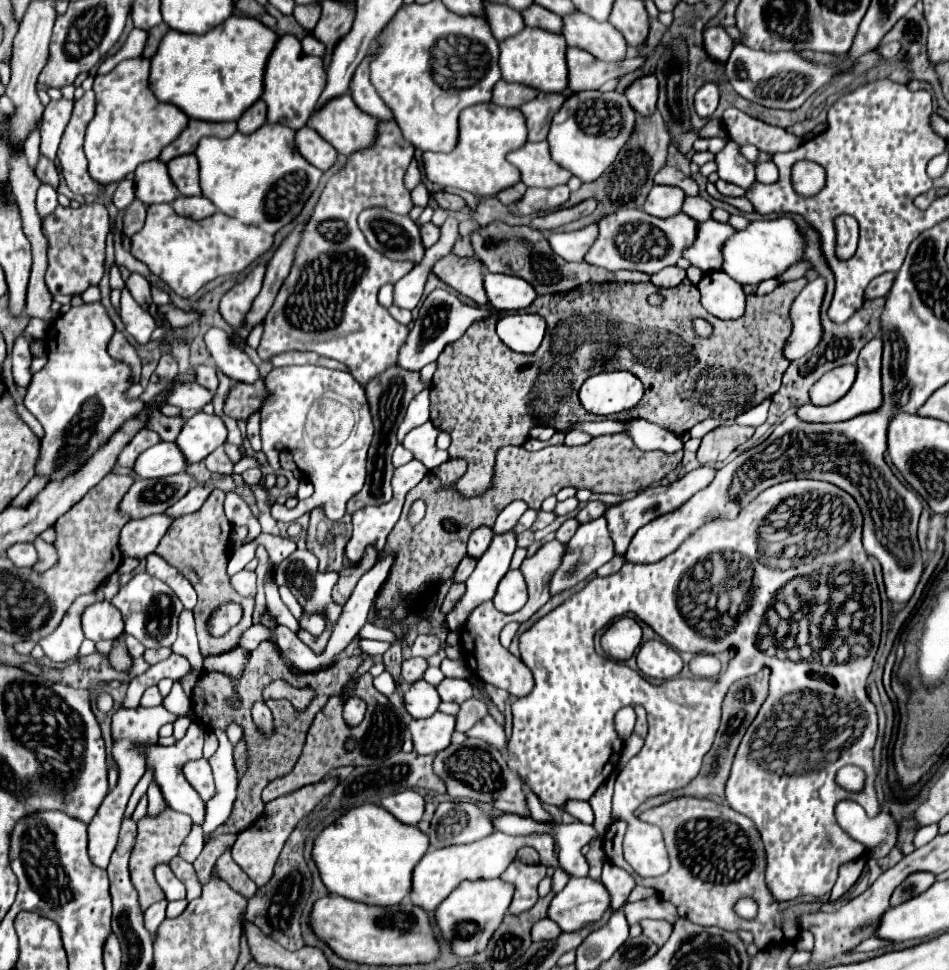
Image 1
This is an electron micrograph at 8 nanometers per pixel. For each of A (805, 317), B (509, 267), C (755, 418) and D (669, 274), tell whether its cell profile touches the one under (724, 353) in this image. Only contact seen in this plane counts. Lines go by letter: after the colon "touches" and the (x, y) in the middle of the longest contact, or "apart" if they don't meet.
A: touches (791, 325)
B: touches (584, 283)
C: touches (749, 408)
D: touches (668, 287)

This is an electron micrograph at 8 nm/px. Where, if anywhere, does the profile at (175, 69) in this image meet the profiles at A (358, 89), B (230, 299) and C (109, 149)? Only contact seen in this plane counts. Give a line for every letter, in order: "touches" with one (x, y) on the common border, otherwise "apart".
A: apart
B: apart
C: touches (159, 99)

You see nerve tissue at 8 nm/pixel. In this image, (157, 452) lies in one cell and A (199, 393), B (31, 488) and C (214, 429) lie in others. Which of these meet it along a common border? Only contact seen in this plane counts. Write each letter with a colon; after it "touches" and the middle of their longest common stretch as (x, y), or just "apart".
A: apart
B: apart
C: touches (181, 452)

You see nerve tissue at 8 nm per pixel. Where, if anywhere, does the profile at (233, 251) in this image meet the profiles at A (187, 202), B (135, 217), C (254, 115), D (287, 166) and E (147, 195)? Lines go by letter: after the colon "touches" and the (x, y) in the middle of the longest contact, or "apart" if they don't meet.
A: touches (190, 217)
B: touches (143, 224)
C: apart
D: touches (260, 228)
E: touches (158, 203)

